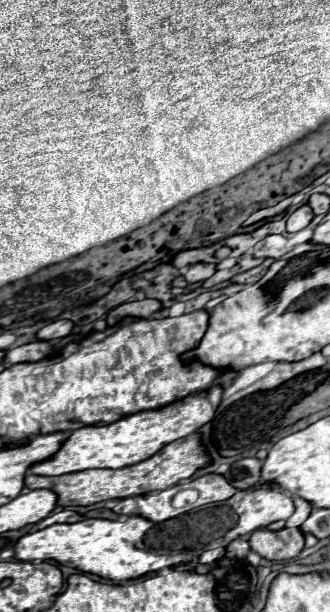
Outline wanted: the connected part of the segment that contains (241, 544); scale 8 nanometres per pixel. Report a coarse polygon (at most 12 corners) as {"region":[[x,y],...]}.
{"region":[[244,538],[226,546],[226,556],[244,560],[250,546]]}

